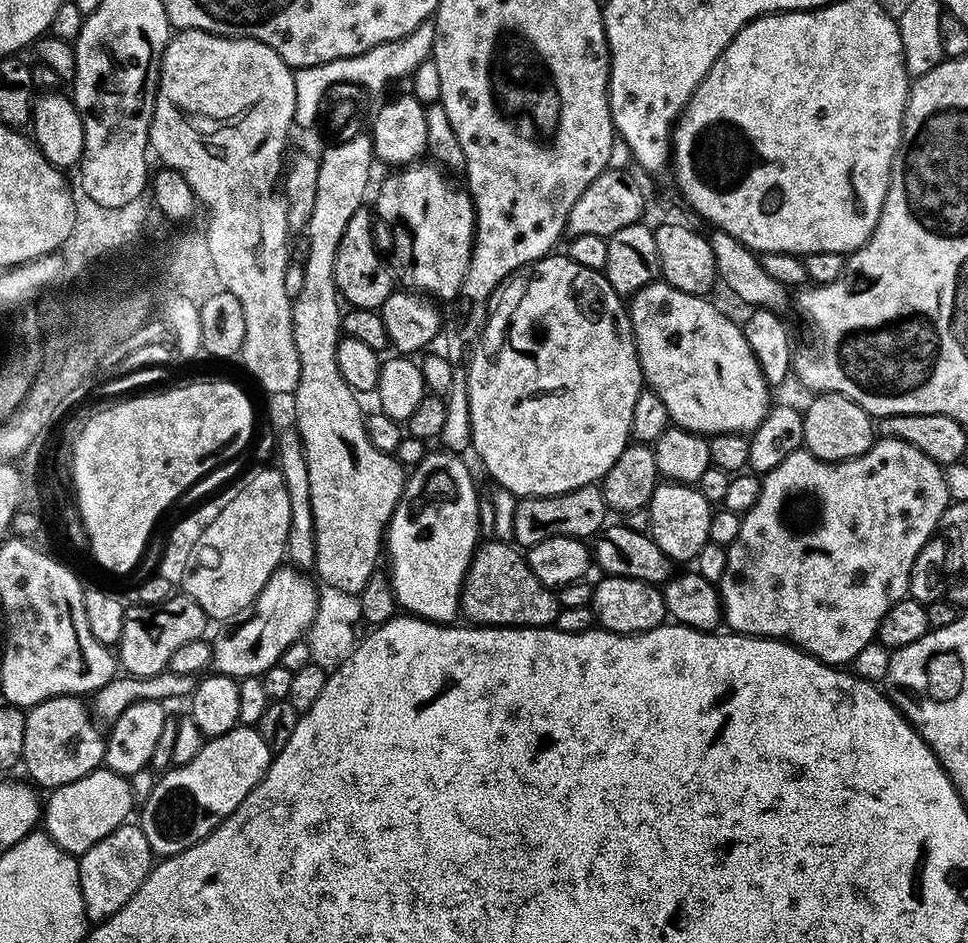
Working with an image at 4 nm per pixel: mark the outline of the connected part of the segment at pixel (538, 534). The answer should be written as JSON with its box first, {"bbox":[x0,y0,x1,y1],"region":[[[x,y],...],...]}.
{"bbox":[514,486,610,550],"region":[[[600,486],[574,490],[570,494],[561,496],[524,498],[519,501],[514,514],[514,540],[524,550],[531,550],[534,546],[548,542],[550,539],[588,542],[604,531],[609,523],[608,516],[610,516],[610,509],[604,496],[604,489]]]}

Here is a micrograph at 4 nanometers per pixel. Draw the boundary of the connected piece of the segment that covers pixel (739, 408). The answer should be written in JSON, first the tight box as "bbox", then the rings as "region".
{"bbox":[630,282,773,438],"region":[[[667,282],[654,283],[634,297],[630,315],[644,378],[647,387],[656,391],[655,399],[675,427],[705,438],[752,434],[762,426],[773,407],[773,393],[758,366],[758,358],[754,358],[754,350],[750,350],[750,342],[744,337],[743,327],[736,325],[726,313],[719,312],[710,301],[672,288]]]}

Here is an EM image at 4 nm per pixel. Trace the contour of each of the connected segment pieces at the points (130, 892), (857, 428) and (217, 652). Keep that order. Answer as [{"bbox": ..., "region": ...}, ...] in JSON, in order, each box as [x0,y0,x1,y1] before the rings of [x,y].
[{"bbox":[79,823,154,925],"region":[[[135,823],[124,824],[110,838],[102,838],[94,850],[79,857],[82,898],[86,902],[88,919],[93,925],[105,924],[118,914],[142,890],[154,867],[154,853],[146,834]]]},{"bbox":[804,392,877,464],"region":[[[833,392],[817,395],[813,400],[816,401],[804,412],[804,448],[814,458],[827,464],[845,464],[848,460],[857,460],[860,456],[865,456],[872,449],[872,445],[877,443],[877,425],[873,417],[869,416],[866,410],[862,410],[862,406]]]},{"bbox":[212,566,320,682],"region":[[[282,566],[273,574],[266,586],[266,590],[262,590],[262,594],[256,599],[255,604],[252,605],[250,615],[241,619],[235,625],[237,628],[229,634],[228,640],[215,641],[212,654],[212,668],[219,675],[231,676],[237,682],[245,682],[244,680],[250,679],[251,676],[263,678],[271,668],[281,663],[283,656],[292,646],[307,637],[312,624],[315,622],[315,614],[319,608],[320,593],[317,585],[312,585],[298,569],[288,567]]]}]

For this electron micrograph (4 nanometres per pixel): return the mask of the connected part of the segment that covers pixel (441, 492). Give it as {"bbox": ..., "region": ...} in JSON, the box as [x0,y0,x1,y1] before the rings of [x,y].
{"bbox":[386,450,482,626],"region":[[[447,450],[433,451],[407,477],[404,493],[396,513],[388,523],[386,533],[386,560],[392,563],[390,577],[396,593],[397,605],[407,615],[418,616],[432,624],[452,626],[461,615],[461,596],[468,581],[468,571],[476,550],[482,543],[480,537],[480,492],[472,472],[459,455]]]}

